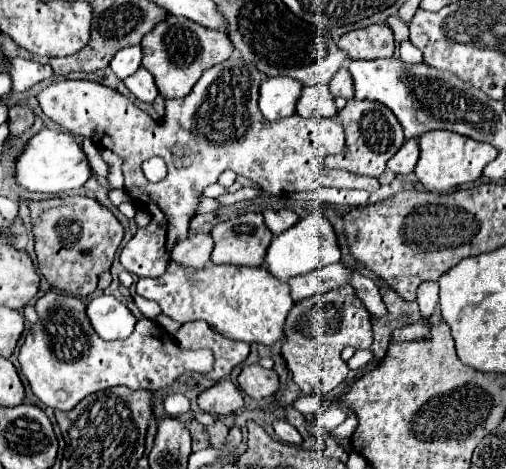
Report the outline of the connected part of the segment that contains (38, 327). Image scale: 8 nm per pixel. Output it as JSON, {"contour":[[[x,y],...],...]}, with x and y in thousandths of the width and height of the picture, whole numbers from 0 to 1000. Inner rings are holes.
{"contour":[[[99,620],[71,642],[71,663],[79,680],[63,693],[63,710],[51,714],[36,770],[63,838],[103,872],[138,876],[166,846],[229,821],[245,821],[261,834],[324,829],[340,821],[360,791],[407,795],[423,774],[419,748],[360,748],[348,727],[296,680],[277,680],[253,723],[206,727],[178,693],[166,642],[142,629]]]}

